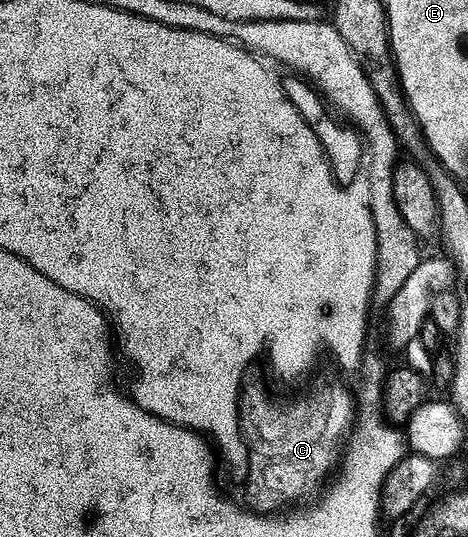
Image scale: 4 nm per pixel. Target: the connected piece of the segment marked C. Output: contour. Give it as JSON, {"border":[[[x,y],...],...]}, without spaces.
{"border":[[[248,382],[240,392],[239,431],[242,433],[247,451],[263,451],[263,455],[255,455],[255,459],[246,461],[246,506],[279,513],[312,500],[324,488],[323,483],[329,475],[330,467],[334,468],[340,462],[341,448],[352,434],[351,427],[353,428],[356,410],[352,390],[350,393],[343,385],[319,383],[299,399],[291,399],[288,403],[275,403],[269,399],[266,389],[261,384]]]}

